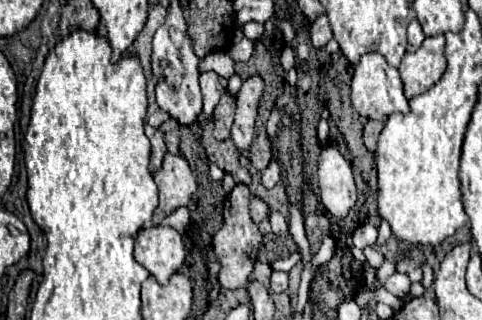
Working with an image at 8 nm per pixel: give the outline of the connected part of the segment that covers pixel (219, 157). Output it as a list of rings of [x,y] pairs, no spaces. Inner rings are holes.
[[[212,117],[204,123],[204,133],[202,133],[202,145],[206,149],[206,155],[210,159],[210,163],[218,165],[224,173],[230,173],[234,177],[236,183],[246,183],[250,185],[252,177],[248,173],[248,169],[240,163],[240,151],[238,147],[232,143],[232,139],[228,137],[226,141],[216,141],[212,137],[212,127],[214,127],[214,121]]]

